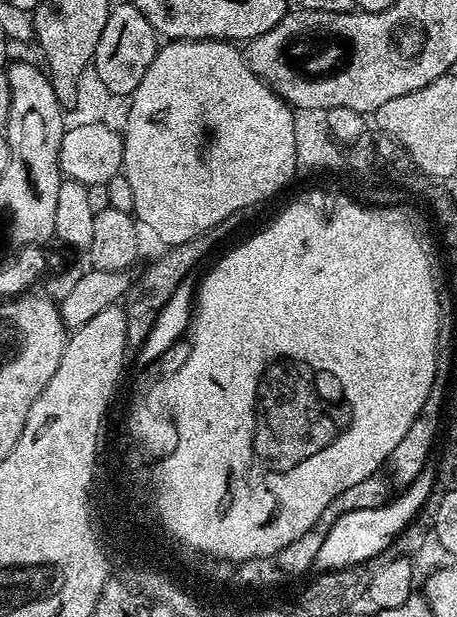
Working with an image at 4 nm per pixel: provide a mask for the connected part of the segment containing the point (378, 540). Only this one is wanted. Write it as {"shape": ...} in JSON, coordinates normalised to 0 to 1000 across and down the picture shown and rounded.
{"shape":[[[937,755],[904,778],[891,791],[877,793],[840,820],[829,823],[777,823],[772,830],[757,830],[709,872],[698,895],[691,898],[687,921],[696,924],[796,914],[834,903],[836,893],[851,890],[862,875],[899,846],[912,843],[932,809],[950,793],[950,760]]]}

